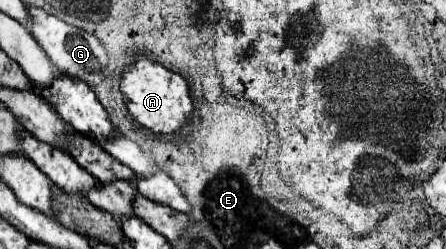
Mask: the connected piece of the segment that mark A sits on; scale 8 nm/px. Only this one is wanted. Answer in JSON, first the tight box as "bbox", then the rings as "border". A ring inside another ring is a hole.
{"bbox":[120,58,192,134],"border":[[[144,58],[138,60],[122,78],[120,90],[124,94],[124,102],[128,112],[136,122],[140,122],[144,128],[152,130],[154,134],[174,134],[180,132],[184,126],[190,124],[192,120],[192,100],[188,94],[188,84],[186,80],[176,74],[166,70],[160,64],[146,62]]]}

